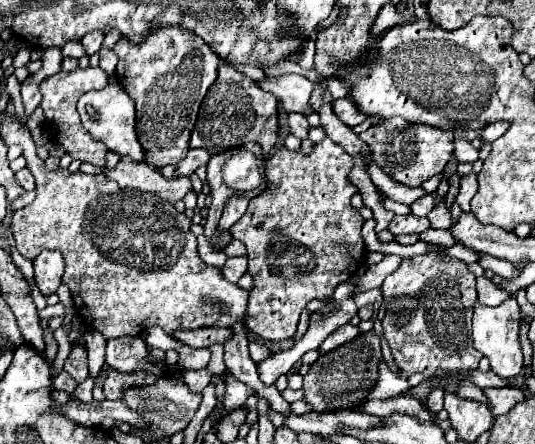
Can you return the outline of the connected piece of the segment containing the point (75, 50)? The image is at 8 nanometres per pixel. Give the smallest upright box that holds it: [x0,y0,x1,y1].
[62,42,86,58]

